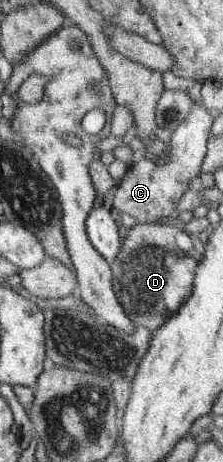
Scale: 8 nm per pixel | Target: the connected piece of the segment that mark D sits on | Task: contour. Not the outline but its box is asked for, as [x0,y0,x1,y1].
[110,222,204,330]

